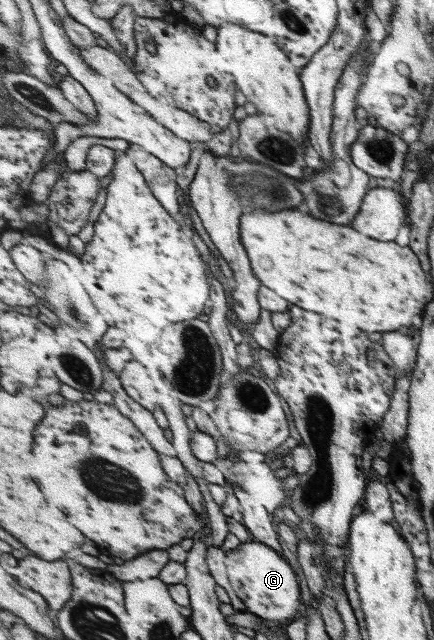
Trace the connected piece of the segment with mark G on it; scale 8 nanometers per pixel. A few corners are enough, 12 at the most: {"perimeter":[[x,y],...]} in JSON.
{"perimeter":[[261,541],[226,551],[229,582],[247,611],[295,621],[301,584]]}

